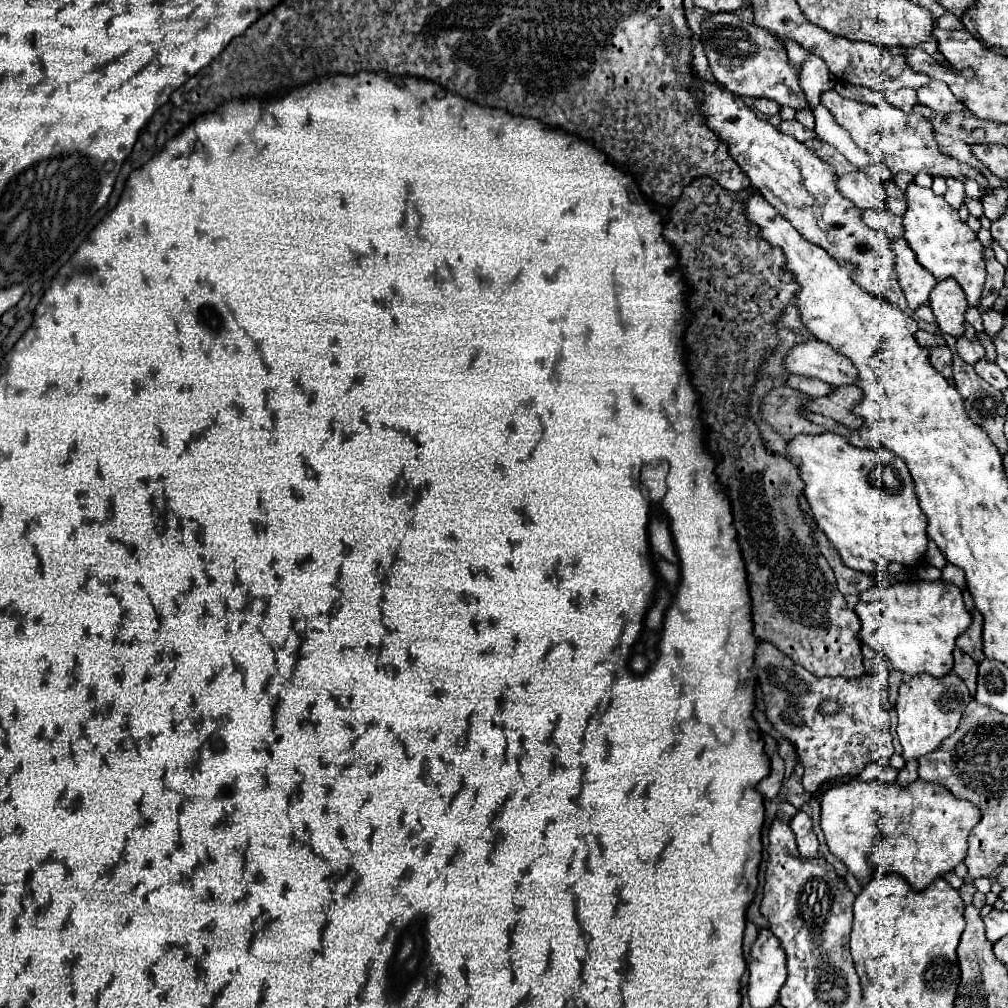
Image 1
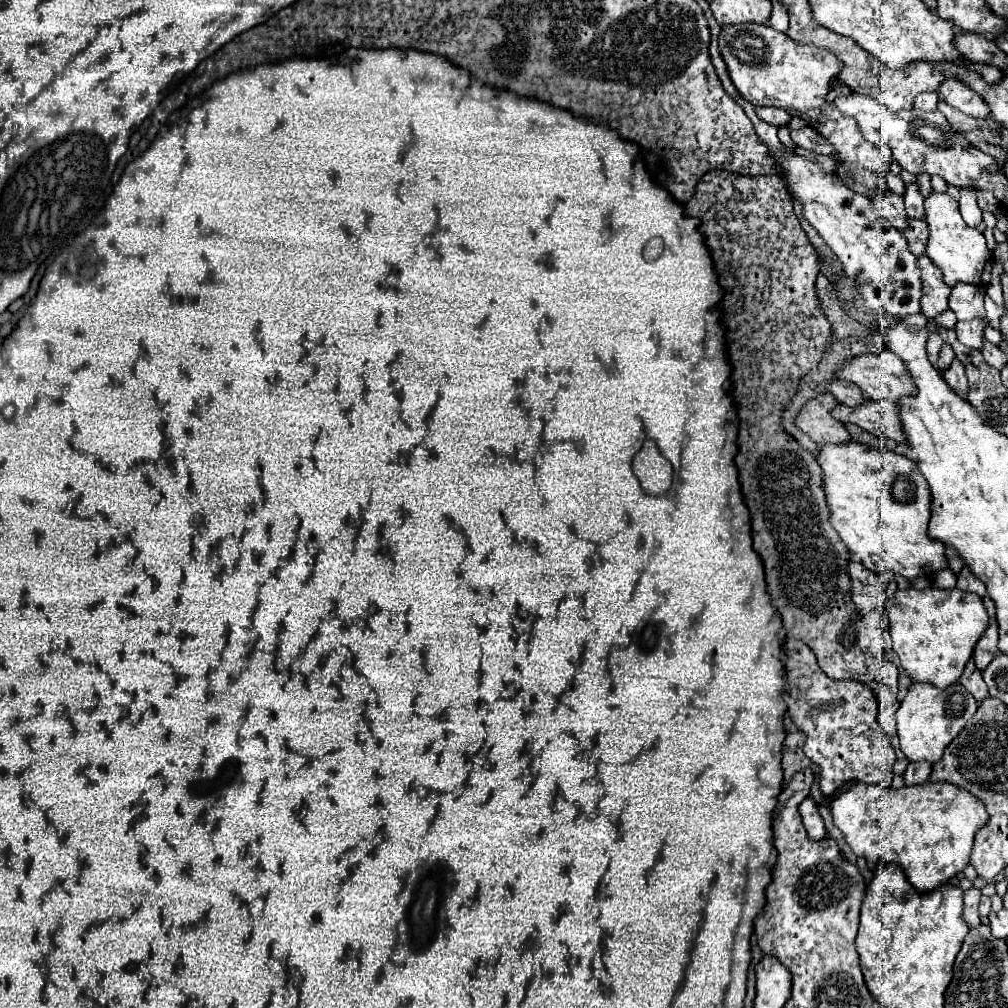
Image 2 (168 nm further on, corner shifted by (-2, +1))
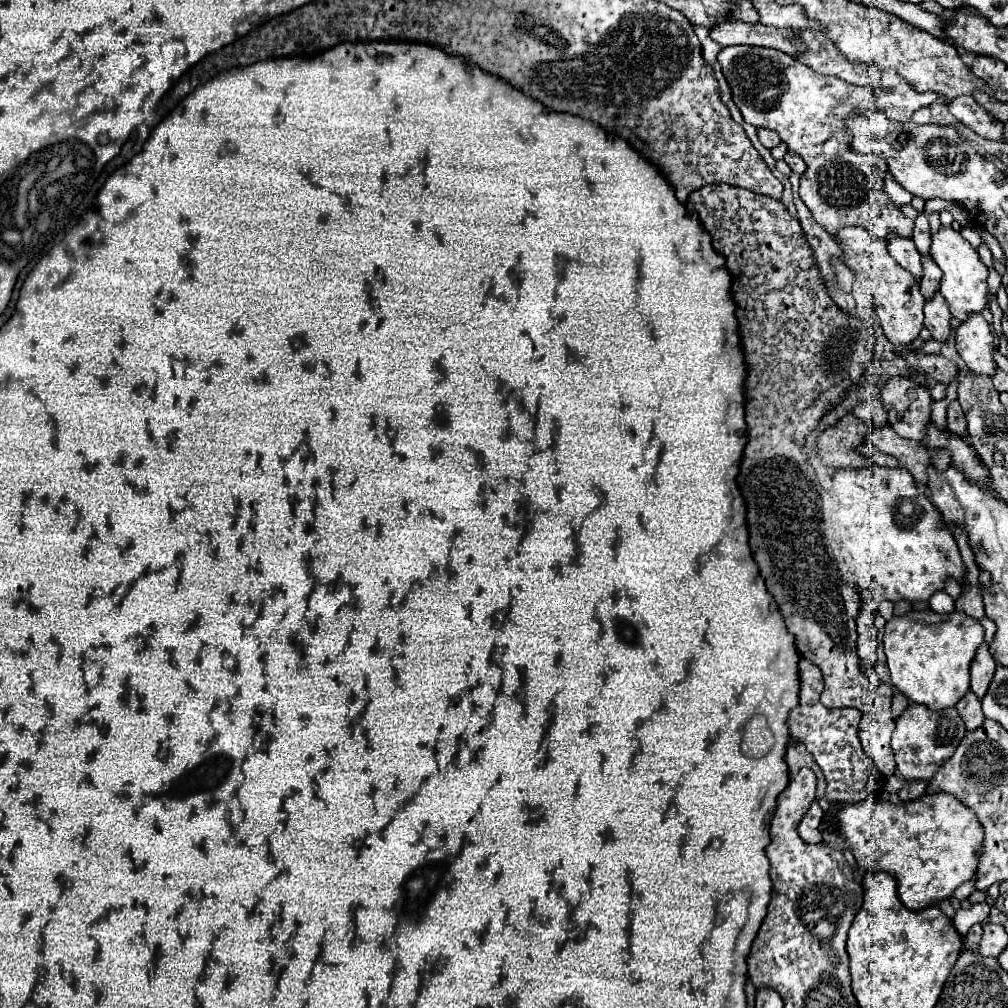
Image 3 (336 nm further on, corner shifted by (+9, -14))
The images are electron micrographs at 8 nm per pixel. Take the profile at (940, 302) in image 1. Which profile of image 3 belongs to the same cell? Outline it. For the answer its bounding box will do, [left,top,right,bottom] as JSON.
[956,316,994,374]

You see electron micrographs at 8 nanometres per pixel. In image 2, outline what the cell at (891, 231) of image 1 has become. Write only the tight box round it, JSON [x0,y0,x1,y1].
[901,219,929,257]

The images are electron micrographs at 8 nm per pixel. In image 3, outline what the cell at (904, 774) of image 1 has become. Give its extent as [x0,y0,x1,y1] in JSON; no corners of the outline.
[898,780,928,802]

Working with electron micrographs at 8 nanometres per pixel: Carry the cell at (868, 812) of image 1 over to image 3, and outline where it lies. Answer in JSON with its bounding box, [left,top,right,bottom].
[838,794,984,910]

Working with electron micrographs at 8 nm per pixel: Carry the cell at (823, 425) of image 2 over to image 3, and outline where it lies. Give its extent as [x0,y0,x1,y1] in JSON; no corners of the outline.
[816,414,870,468]

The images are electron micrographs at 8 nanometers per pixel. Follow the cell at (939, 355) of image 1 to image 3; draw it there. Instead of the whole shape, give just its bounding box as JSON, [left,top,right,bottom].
[946,400,966,438]

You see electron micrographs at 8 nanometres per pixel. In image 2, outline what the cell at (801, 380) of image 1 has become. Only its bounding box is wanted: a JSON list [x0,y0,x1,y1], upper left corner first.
[829,379,865,407]

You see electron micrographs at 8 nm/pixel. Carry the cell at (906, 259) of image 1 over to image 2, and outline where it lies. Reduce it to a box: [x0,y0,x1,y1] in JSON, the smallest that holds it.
[919,257,951,319]

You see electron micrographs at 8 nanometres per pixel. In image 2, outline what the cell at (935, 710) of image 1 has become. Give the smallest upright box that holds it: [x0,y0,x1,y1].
[895,683,977,763]

